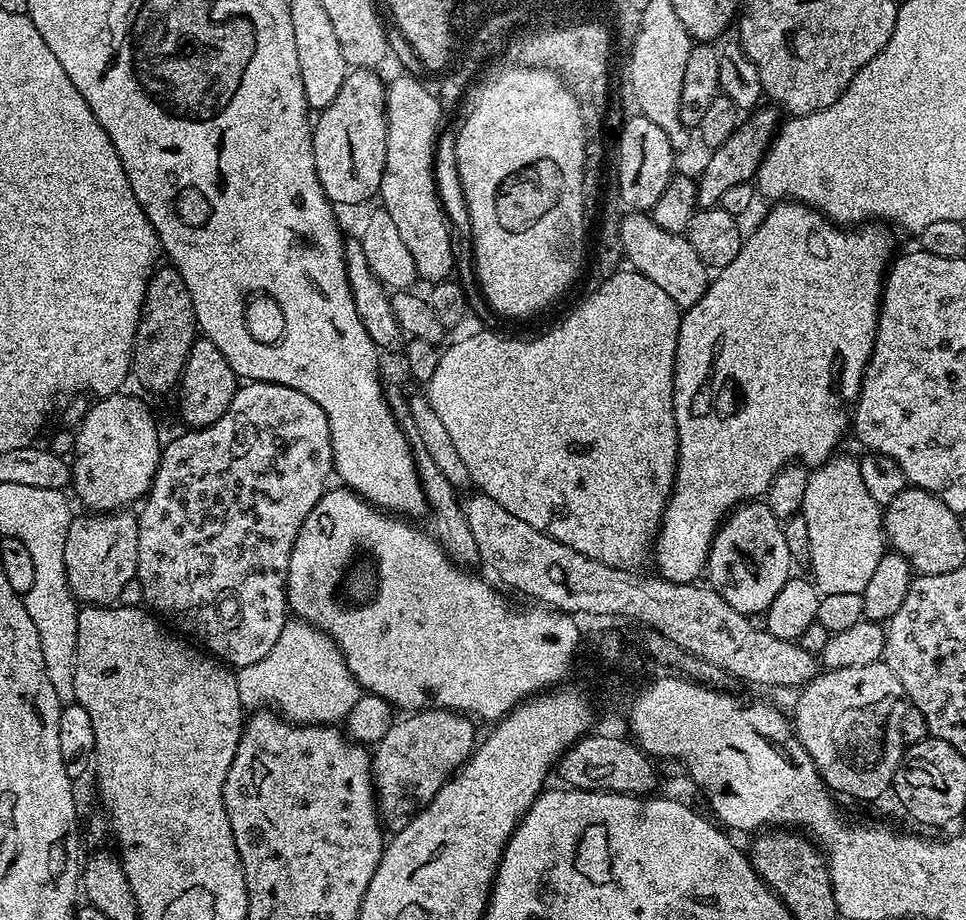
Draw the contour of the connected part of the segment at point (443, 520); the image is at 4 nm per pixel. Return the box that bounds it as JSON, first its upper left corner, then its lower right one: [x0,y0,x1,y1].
[385,385,481,567]

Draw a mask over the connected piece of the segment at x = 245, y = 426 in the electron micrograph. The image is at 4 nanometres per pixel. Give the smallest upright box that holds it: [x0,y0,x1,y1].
[136,380,334,670]

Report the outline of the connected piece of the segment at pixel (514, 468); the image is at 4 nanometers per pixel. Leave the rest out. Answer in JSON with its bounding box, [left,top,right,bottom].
[426,271,682,570]

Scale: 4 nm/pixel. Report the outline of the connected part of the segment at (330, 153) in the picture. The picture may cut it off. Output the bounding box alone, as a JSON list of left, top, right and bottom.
[312,68,388,206]

